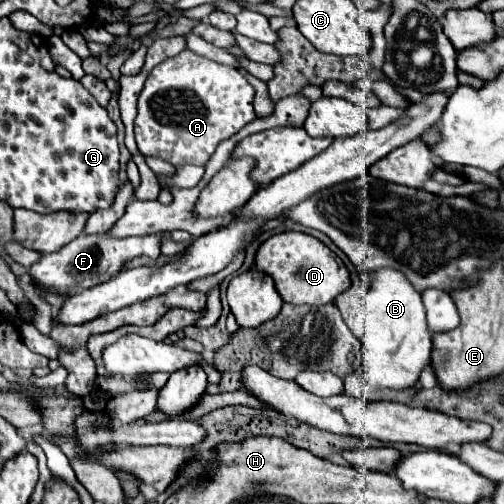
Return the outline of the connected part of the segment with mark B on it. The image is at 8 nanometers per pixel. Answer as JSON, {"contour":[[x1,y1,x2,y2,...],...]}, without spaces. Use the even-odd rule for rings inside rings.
{"contour":[[383,267,375,271,367,291,367,303,363,303,363,365,367,385,371,389,391,387,403,389,415,385,419,373,431,357,431,333,425,321,425,307,421,293,411,287,401,271]]}

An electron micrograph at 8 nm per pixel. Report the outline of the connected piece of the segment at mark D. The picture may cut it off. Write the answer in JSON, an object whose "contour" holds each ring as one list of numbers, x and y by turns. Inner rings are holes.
{"contour":[[283,231,263,241,257,249,255,269,271,275,281,299,293,305,327,305,351,285,343,261,323,241,301,231]]}

